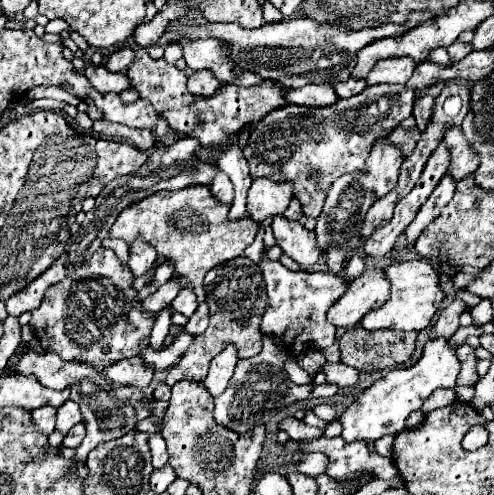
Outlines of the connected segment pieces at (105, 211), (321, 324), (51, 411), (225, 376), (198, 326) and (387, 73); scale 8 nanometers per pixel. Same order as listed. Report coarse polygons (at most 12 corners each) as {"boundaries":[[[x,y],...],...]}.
{"boundaries":[[[196,138],[150,152],[108,184],[60,260],[6,300],[12,316],[100,248],[118,214],[160,190],[212,184],[214,164],[194,156]],[[262,258],[262,334],[296,356],[332,346],[326,312],[348,290],[330,272]],[[42,406],[32,412],[44,434],[56,426],[56,408]],[[232,344],[212,360],[204,380],[210,396],[224,392],[234,374]],[[208,302],[198,306],[184,330],[198,336],[208,328]],[[412,58],[380,60],[366,82],[404,84],[416,70]]]}

